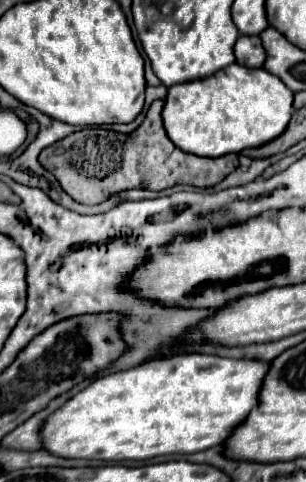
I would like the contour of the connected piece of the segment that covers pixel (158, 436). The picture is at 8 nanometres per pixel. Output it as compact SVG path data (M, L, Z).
M178 353L166 359L150 359L126 371L110 373L92 381L76 393L62 409L48 417L42 427L44 449L60 457L100 459L100 461L140 461L170 453L196 453L224 443L232 431L256 409L260 383L268 371L268 361L228 359L204 353Z

